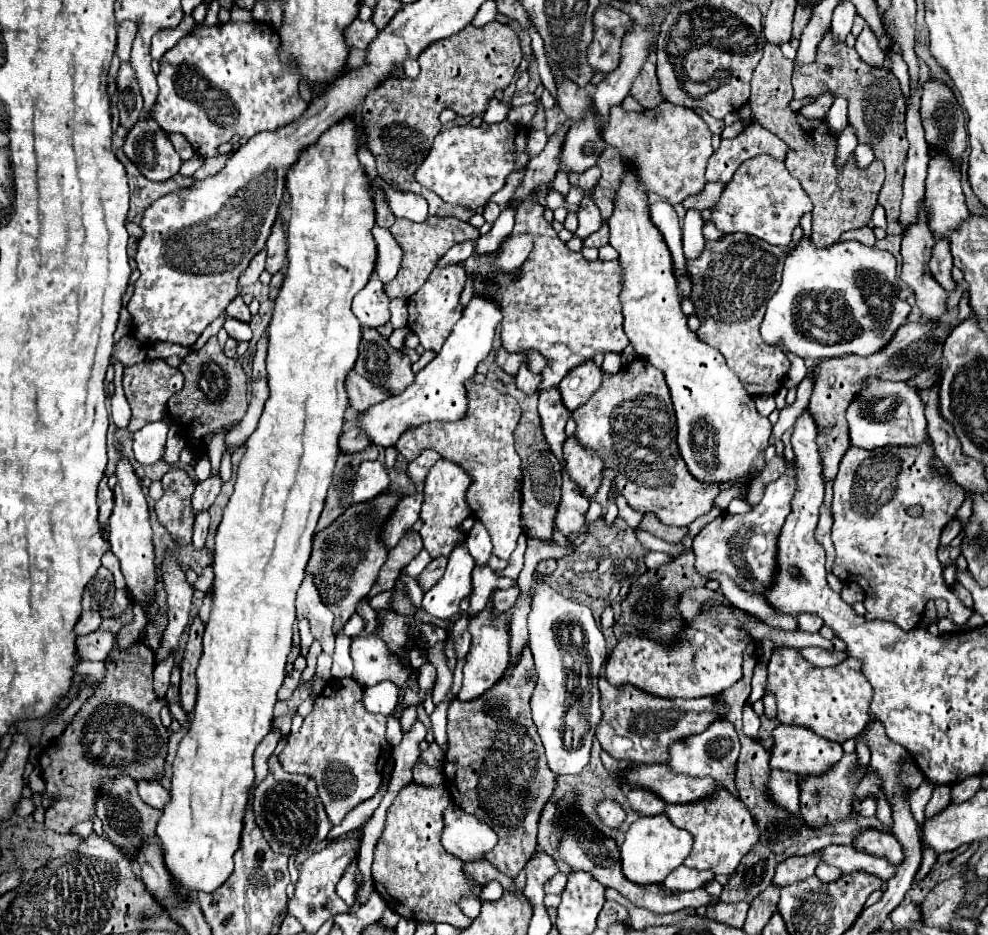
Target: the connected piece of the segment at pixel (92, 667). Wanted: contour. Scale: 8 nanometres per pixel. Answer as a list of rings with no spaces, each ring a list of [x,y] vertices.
[[[83,661],[75,667],[76,675],[90,675],[96,680],[101,680],[105,675],[105,666],[103,661]]]

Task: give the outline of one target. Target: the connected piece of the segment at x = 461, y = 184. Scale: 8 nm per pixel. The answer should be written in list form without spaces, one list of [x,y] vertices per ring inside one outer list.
[[[507,119],[501,121],[501,123],[495,123],[495,125],[487,125],[487,123],[481,123],[479,127],[473,127],[473,125],[455,125],[447,131],[441,131],[429,151],[429,155],[425,157],[423,165],[417,169],[415,173],[415,179],[425,185],[427,189],[435,191],[445,203],[451,203],[451,205],[463,205],[463,207],[469,207],[469,209],[481,209],[485,207],[485,203],[491,199],[491,195],[495,195],[507,181],[509,173],[517,171],[517,169],[523,169],[527,163],[529,163],[529,153],[527,153],[527,127],[517,127],[513,123],[509,123]]]

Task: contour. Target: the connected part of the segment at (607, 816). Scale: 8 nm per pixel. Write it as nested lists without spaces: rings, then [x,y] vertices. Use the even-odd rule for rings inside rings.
[[[603,799],[601,803],[597,803],[595,811],[597,811],[601,823],[607,825],[609,829],[619,829],[627,817],[625,809],[615,799]]]

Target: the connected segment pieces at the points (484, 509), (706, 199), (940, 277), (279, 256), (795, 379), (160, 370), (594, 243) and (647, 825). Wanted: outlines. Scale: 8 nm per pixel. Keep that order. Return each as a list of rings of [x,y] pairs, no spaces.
[[[469,379],[467,387],[467,401],[469,409],[467,415],[459,421],[445,421],[445,423],[427,423],[417,431],[405,433],[401,441],[397,441],[397,451],[407,459],[413,461],[425,449],[435,449],[443,459],[457,463],[465,469],[471,477],[467,489],[467,505],[481,521],[493,541],[493,553],[501,559],[509,559],[517,545],[517,537],[523,533],[521,527],[521,459],[513,447],[513,431],[521,417],[521,407],[515,397],[499,393],[495,387],[485,383],[475,383]]]
[[[707,182],[701,193],[689,196],[682,205],[686,211],[690,208],[703,211],[714,205],[722,191],[723,185],[720,182]]]
[[[939,237],[937,243],[933,245],[933,257],[931,257],[931,273],[935,277],[935,281],[945,289],[945,291],[953,291],[955,289],[955,281],[951,279],[951,251],[949,251],[949,239],[947,237]]]
[[[279,213],[273,233],[267,239],[267,261],[265,261],[265,271],[275,275],[277,271],[285,269],[285,229],[283,229],[283,213]]]
[[[779,342],[777,348],[780,349],[791,361],[791,371],[787,375],[787,381],[785,381],[785,387],[795,387],[807,373],[807,367],[805,367],[805,361],[801,357],[796,357],[794,354],[789,352],[787,348]]]
[[[157,359],[157,361],[149,361],[149,363],[139,363],[135,367],[125,367],[125,375],[123,375],[123,389],[127,395],[127,401],[131,405],[131,421],[127,425],[127,429],[131,433],[139,431],[141,427],[145,427],[147,423],[159,421],[165,417],[167,413],[167,401],[171,395],[175,395],[177,391],[183,389],[183,377],[179,369],[169,367],[165,361]]]
[[[604,222],[601,225],[601,229],[599,231],[595,231],[595,233],[591,233],[585,241],[583,241],[583,245],[585,247],[601,247],[601,245],[607,245],[609,243],[609,227],[607,222]]]
[[[663,813],[661,815],[651,815],[651,817],[639,817],[627,831],[627,837],[623,845],[619,847],[621,851],[621,871],[623,875],[637,885],[653,885],[653,883],[663,883],[663,879],[683,865],[687,853],[691,851],[693,837],[691,833],[685,833],[683,829],[677,829]]]

